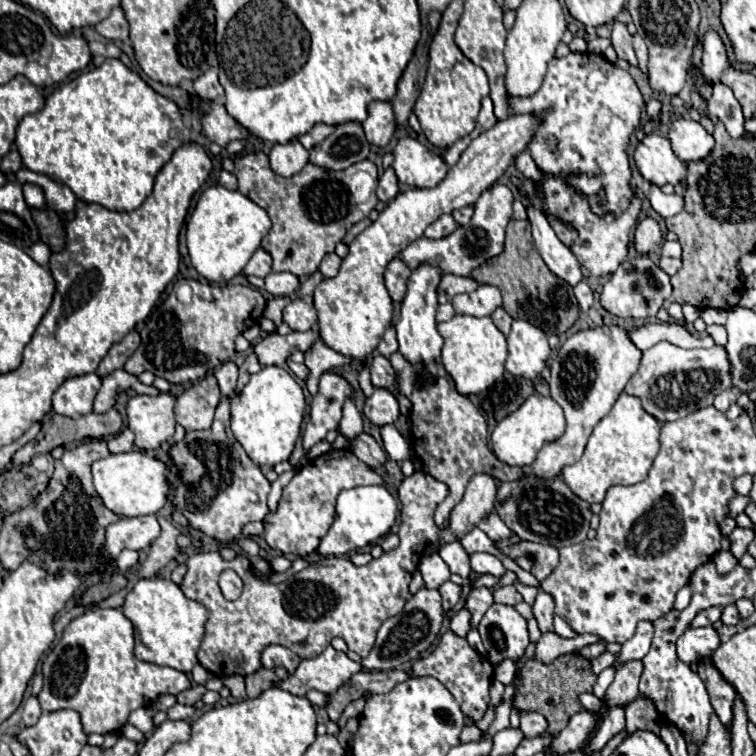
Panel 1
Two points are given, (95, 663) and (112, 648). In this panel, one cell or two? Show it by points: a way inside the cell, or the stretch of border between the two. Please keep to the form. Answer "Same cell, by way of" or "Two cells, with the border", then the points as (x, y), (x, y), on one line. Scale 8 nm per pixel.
Same cell, by way of (93, 654)

